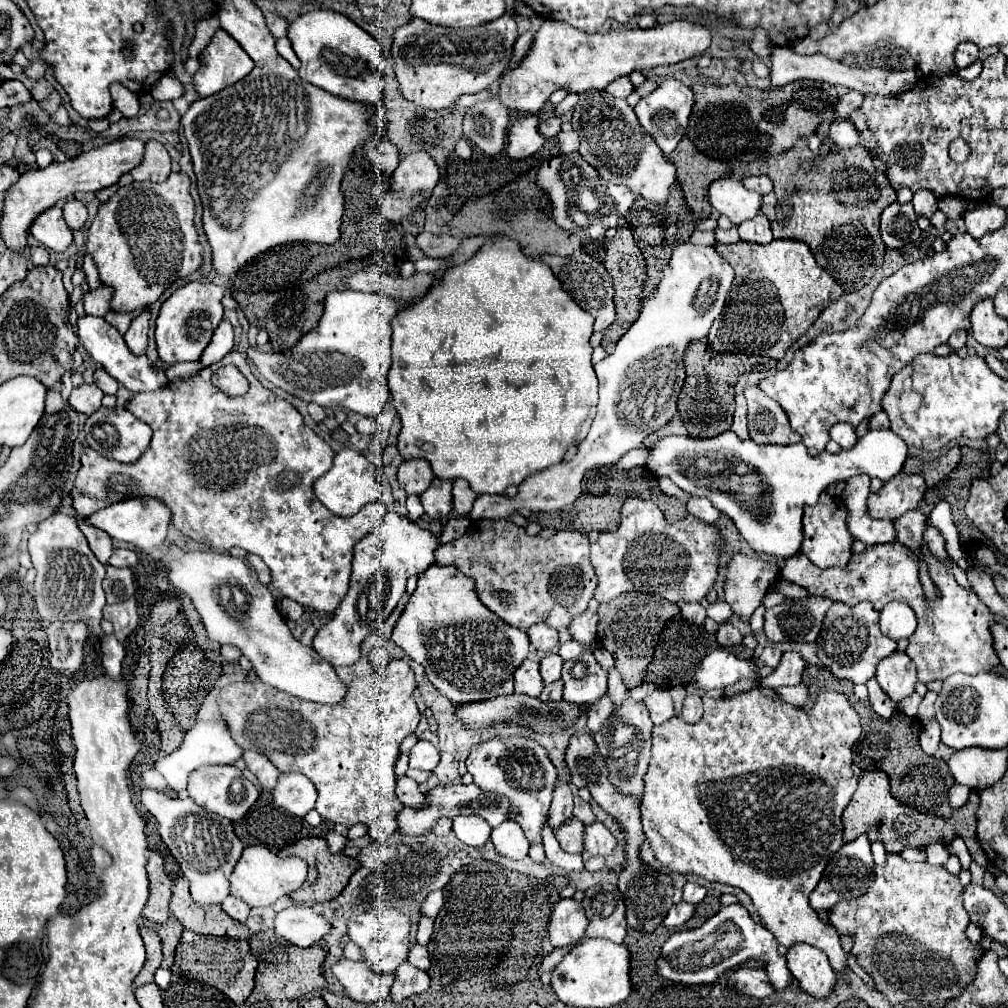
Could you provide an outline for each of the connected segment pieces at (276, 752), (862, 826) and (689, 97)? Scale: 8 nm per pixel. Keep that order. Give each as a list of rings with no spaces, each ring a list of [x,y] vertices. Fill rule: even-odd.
[[[397,659],[397,661],[391,661],[387,671],[381,673],[381,675],[365,675],[365,677],[359,677],[357,681],[349,683],[347,685],[347,695],[345,699],[339,703],[339,705],[319,705],[319,703],[309,703],[309,701],[303,701],[303,699],[297,699],[293,695],[287,695],[285,691],[279,691],[279,689],[273,689],[271,685],[265,685],[261,679],[255,679],[255,681],[243,681],[243,683],[237,683],[237,685],[227,685],[221,689],[219,697],[217,697],[217,705],[219,705],[219,711],[221,711],[221,717],[223,721],[229,725],[231,733],[233,733],[233,739],[237,741],[239,747],[243,749],[251,749],[251,751],[257,751],[257,753],[263,753],[269,757],[269,761],[279,769],[279,771],[297,771],[297,773],[303,773],[307,775],[315,789],[317,789],[317,795],[319,795],[319,805],[315,805],[317,813],[325,819],[325,821],[331,821],[331,823],[341,823],[345,827],[353,827],[355,823],[363,823],[369,827],[371,831],[371,837],[375,841],[385,841],[387,837],[391,837],[395,831],[397,831],[397,813],[403,809],[403,803],[397,799],[395,795],[395,771],[393,771],[393,765],[399,757],[399,745],[401,741],[411,735],[419,723],[419,709],[413,701],[413,691],[415,691],[415,673],[413,669]]]
[[[861,771],[857,793],[853,795],[851,803],[843,811],[843,841],[849,843],[857,835],[867,835],[869,841],[881,841],[885,845],[887,853],[901,853],[905,847],[927,847],[931,843],[943,843],[949,845],[957,835],[961,835],[973,855],[973,861],[981,867],[989,865],[989,859],[985,857],[981,845],[975,837],[975,813],[979,807],[979,795],[977,791],[971,791],[969,801],[965,807],[955,809],[951,819],[933,817],[919,813],[917,809],[911,809],[907,805],[901,805],[891,793],[889,793],[889,777],[885,771]]]
[[[665,79],[653,93],[643,97],[635,107],[639,123],[651,133],[651,137],[657,141],[657,145],[665,155],[669,155],[677,147],[681,137],[687,133],[687,121],[693,103],[695,103],[693,91],[687,85],[683,85],[677,79]]]

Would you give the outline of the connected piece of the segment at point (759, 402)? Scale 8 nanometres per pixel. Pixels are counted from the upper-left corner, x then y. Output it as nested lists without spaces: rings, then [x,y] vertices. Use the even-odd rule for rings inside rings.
[[[747,387],[745,399],[749,403],[749,435],[759,445],[793,445],[799,443],[797,433],[793,433],[785,411],[777,401],[771,401],[759,387]]]

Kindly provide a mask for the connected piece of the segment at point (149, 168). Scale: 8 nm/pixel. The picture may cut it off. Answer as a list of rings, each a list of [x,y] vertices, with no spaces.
[[[147,141],[143,163],[131,171],[133,179],[161,183],[169,177],[169,173],[171,173],[171,157],[167,149],[159,141]]]

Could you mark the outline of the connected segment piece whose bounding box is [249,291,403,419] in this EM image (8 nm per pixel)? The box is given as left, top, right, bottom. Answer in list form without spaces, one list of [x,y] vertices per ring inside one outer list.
[[[333,291],[325,297],[325,311],[321,321],[315,329],[305,333],[293,349],[273,353],[273,351],[249,351],[249,359],[255,363],[257,371],[271,381],[275,387],[307,401],[317,403],[321,407],[329,409],[349,409],[355,413],[361,413],[371,419],[379,419],[387,405],[389,389],[387,389],[387,371],[391,367],[391,329],[389,323],[395,317],[397,311],[403,307],[397,307],[397,301],[391,297],[381,297],[377,293],[361,293],[361,291]]]

